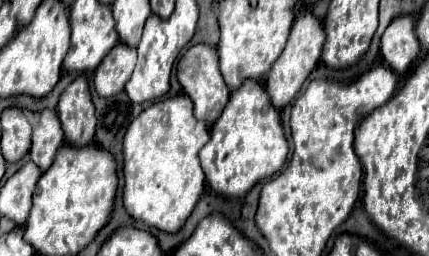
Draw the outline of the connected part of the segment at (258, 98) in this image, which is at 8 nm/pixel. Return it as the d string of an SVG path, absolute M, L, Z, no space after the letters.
M245 81L231 93L221 117L211 127L211 139L199 151L207 185L225 197L243 197L257 181L277 173L287 159L287 139L279 111L271 105L263 83Z

